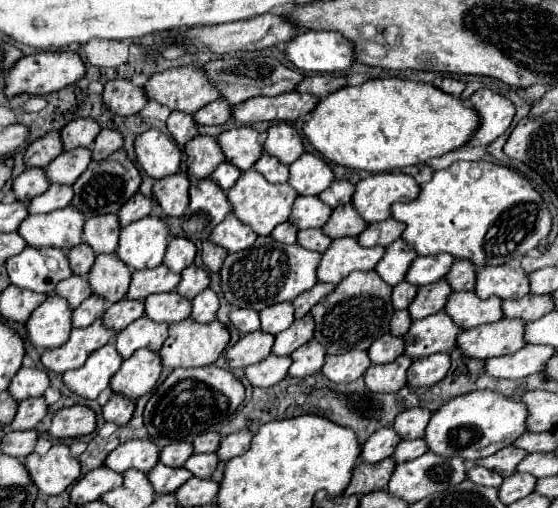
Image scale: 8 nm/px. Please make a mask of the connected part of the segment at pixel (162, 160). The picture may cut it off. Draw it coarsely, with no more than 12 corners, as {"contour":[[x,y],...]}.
{"contour":[[157,130],[135,140],[137,166],[161,180],[179,170],[181,148]]}

